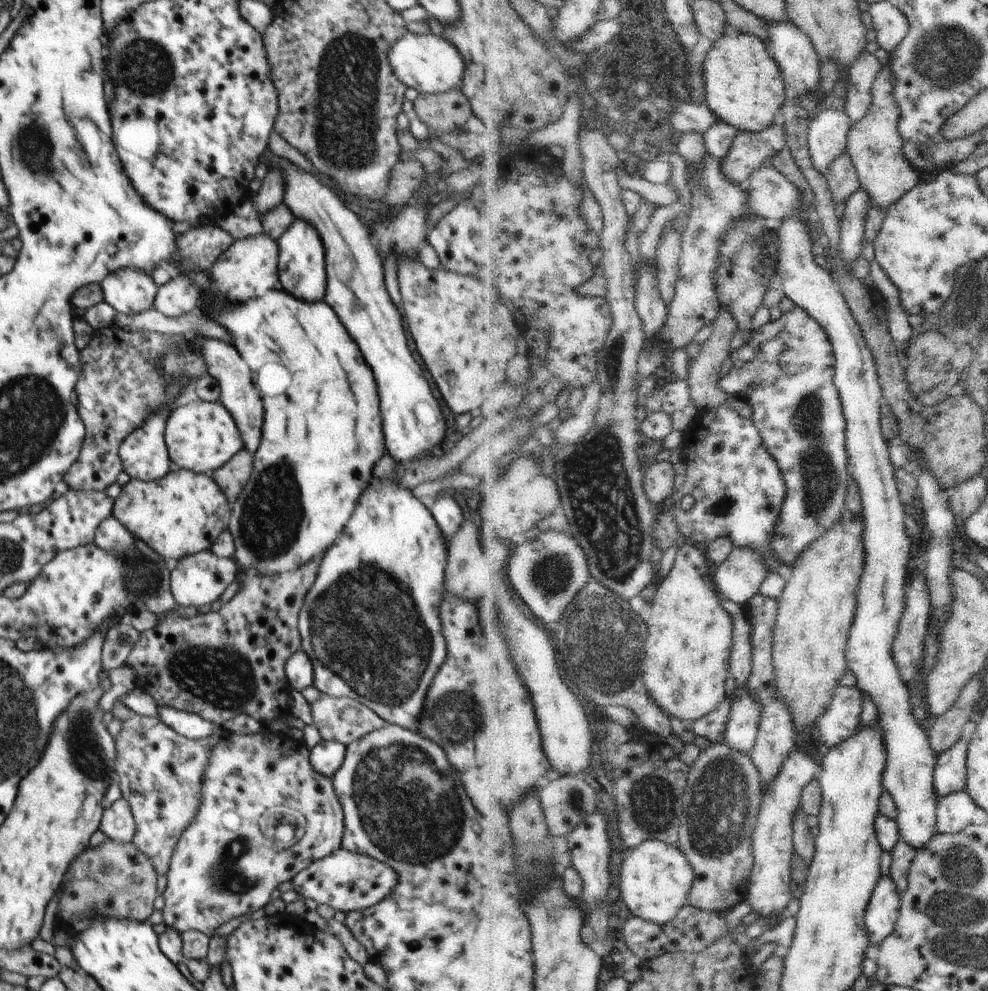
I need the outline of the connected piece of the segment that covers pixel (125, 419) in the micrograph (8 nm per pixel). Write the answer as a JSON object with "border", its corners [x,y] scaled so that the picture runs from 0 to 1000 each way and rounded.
{"border":[[[115,327],[100,332],[82,355],[82,374],[76,390],[76,407],[87,434],[87,442],[79,464],[65,478],[64,492],[84,495],[106,495],[126,474],[119,458],[121,448],[139,432],[148,420],[160,412],[180,406],[186,387],[170,387],[162,375],[162,363],[170,351],[186,351],[186,338],[152,334],[132,335]]]}

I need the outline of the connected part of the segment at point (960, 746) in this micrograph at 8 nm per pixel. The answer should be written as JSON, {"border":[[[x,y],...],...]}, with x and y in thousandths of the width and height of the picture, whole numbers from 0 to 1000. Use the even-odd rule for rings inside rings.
{"border":[[[976,743],[966,754],[949,761],[945,785],[949,805],[975,798],[979,794],[979,759],[982,751],[982,743]]]}

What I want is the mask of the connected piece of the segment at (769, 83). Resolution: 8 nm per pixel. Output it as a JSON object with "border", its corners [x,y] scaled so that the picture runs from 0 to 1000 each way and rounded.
{"border":[[[755,33],[735,35],[722,43],[714,60],[716,104],[721,113],[750,133],[773,133],[791,122],[799,88],[778,43]]]}

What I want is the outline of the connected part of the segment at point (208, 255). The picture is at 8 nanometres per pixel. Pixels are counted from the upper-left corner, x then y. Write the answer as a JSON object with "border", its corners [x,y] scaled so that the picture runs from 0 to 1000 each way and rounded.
{"border":[[[219,225],[192,230],[178,240],[184,270],[190,272],[192,265],[198,273],[210,274],[237,243],[235,238]]]}

